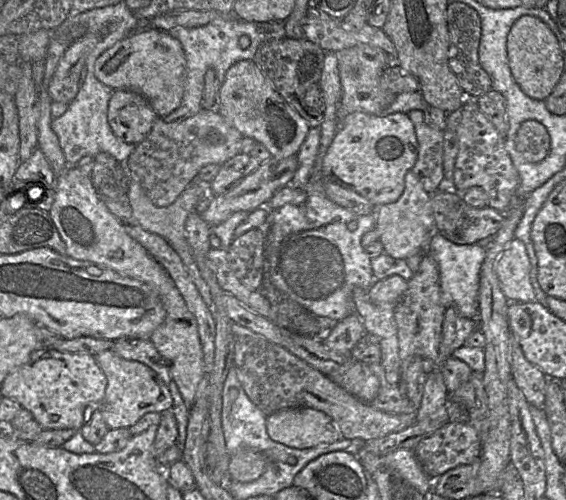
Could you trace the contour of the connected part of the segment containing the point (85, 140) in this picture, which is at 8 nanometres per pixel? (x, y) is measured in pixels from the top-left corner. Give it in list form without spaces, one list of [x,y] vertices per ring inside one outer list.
[[[88,69],[86,78],[67,111],[61,117],[53,119],[52,129],[58,136],[68,165],[76,166],[84,157],[94,158],[100,152],[106,152],[121,164],[126,164],[135,150],[135,145],[123,142],[110,128],[108,107],[112,93],[112,88],[94,80],[94,69]]]

